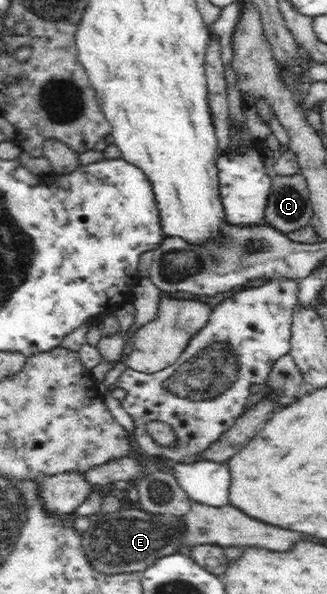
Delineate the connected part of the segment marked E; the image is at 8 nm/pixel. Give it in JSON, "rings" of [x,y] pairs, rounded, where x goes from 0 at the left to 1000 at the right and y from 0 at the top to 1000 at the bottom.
{"rings":[[[590,843],[581,860],[550,874],[538,867],[456,864],[416,850],[382,845],[373,857],[361,862],[309,862],[278,870],[275,887],[266,894],[251,896],[248,901],[248,916],[269,949],[275,949],[287,963],[315,965],[318,968],[434,963],[456,953],[465,953],[483,939],[554,933],[618,916],[661,918],[679,924],[700,921],[771,921],[856,929],[890,924],[905,909],[924,907],[917,904],[924,899],[804,880],[777,870],[761,870],[734,855],[716,854],[706,848],[685,850],[682,854],[651,854],[606,843]]]}

